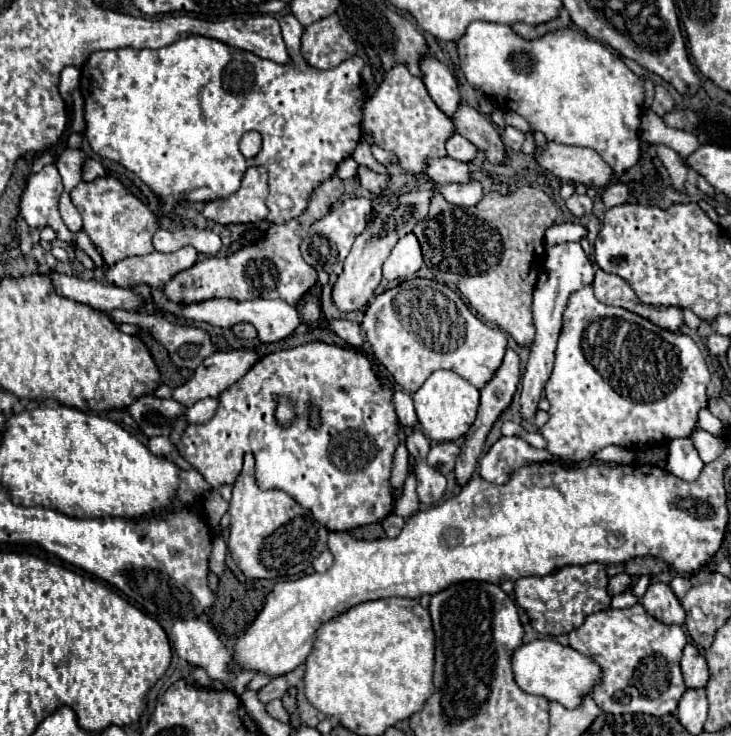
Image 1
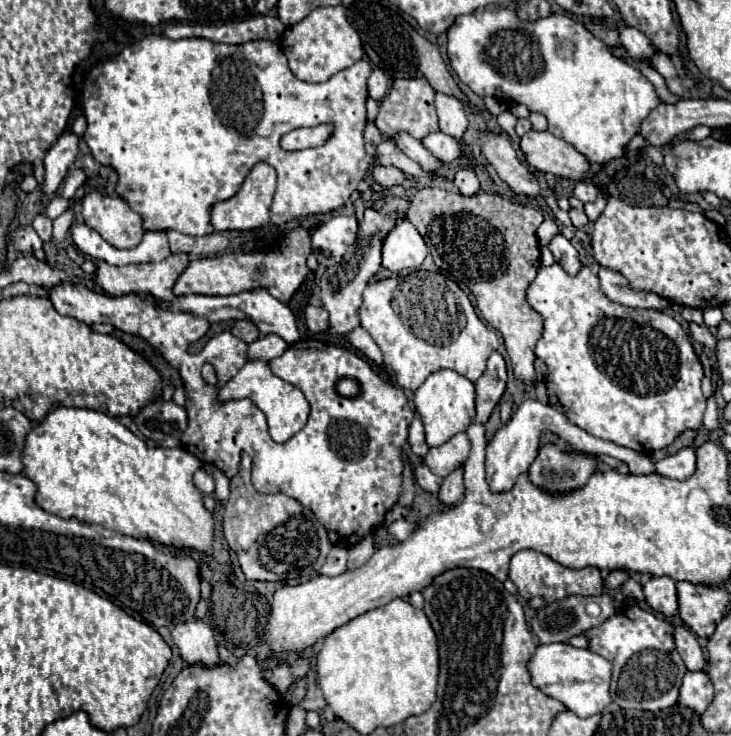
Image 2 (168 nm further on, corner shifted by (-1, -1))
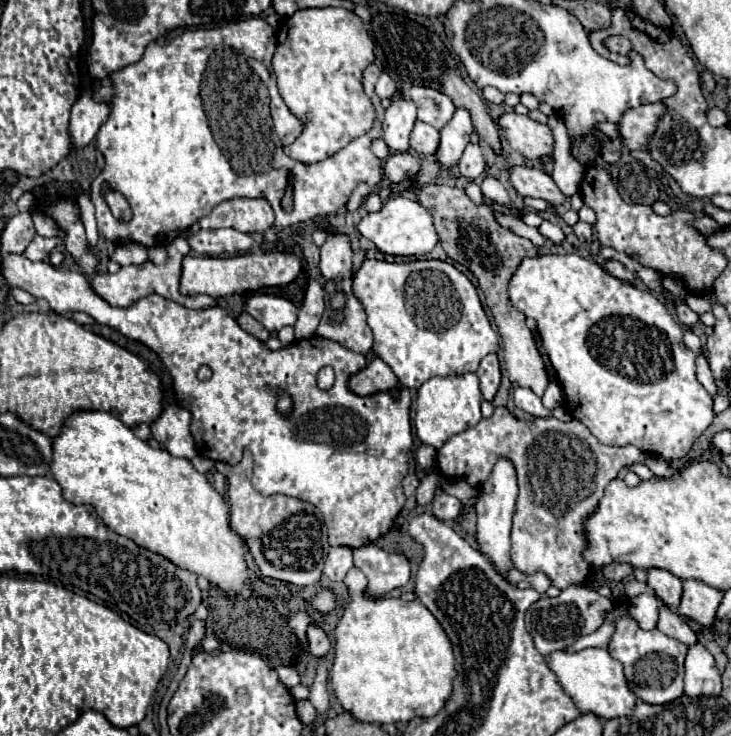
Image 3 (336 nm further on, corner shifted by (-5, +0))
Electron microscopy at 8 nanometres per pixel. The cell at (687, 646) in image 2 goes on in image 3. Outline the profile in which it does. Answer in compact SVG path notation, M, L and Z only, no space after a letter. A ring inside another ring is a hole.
M661 604L661 608L659 608L657 628L659 628L663 634L667 634L667 636L671 636L671 638L675 638L675 640L679 640L679 642L683 642L685 646L695 646L695 644L699 642L697 636L695 636L695 632L693 632L693 630L689 628L689 624L685 622L685 618L681 618L675 610L667 608L665 604Z

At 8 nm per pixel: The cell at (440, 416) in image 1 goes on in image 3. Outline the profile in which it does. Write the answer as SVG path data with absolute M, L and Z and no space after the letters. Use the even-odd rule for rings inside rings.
M475 374L461 376L433 376L429 378L417 394L417 414L415 414L415 430L423 444L433 448L441 448L453 434L459 434L481 420L481 390Z

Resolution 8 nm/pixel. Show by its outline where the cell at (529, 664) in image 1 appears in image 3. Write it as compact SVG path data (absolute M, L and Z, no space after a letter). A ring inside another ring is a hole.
M585 648L581 652L565 652L565 650L555 650L547 658L549 670L557 676L557 682L565 690L567 696L573 698L575 706L587 714L593 712L603 720L609 718L621 718L625 714L631 714L637 698L633 698L633 692L629 690L625 676L623 676L623 666L611 658L607 650L601 648Z

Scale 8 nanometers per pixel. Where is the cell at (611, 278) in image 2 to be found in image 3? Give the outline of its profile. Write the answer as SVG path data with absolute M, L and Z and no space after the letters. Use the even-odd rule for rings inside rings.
M607 260L605 270L609 270L609 274L613 274L615 278L621 278L623 282L629 282L629 284L633 284L635 278L637 278L637 276L635 276L633 272L629 272L621 262L615 262L615 260Z

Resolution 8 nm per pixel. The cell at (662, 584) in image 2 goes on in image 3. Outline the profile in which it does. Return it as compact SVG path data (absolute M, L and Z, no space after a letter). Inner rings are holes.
M651 568L647 572L647 586L655 592L655 596L667 604L669 608L677 608L681 602L681 580L667 570Z

